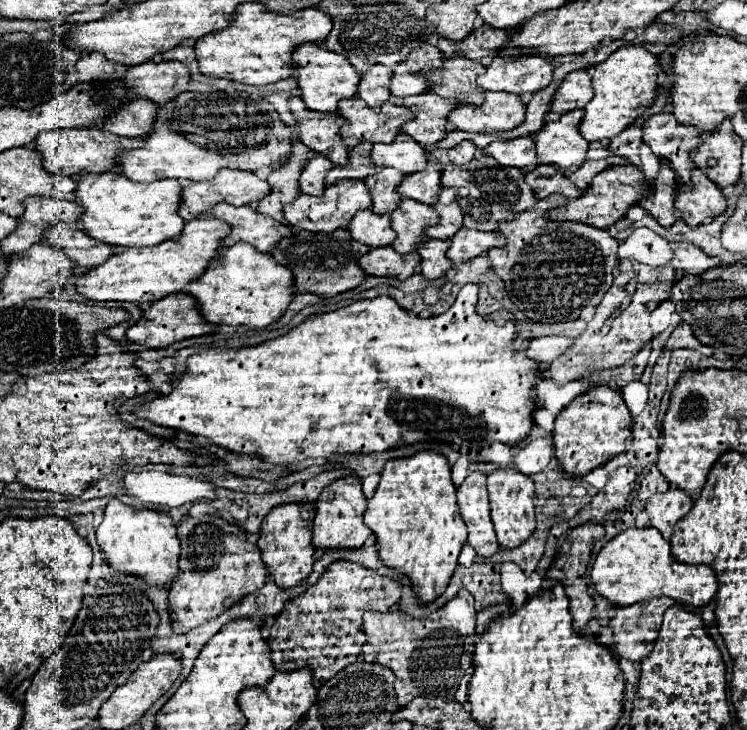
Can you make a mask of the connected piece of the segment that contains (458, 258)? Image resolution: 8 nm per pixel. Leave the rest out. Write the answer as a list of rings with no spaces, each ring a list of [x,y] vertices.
[[[468,228],[458,230],[458,234],[454,234],[454,238],[450,242],[452,244],[450,244],[446,256],[456,266],[476,258],[478,254],[486,252],[488,248],[506,244],[506,240],[504,240],[504,236],[500,236],[500,232],[482,232],[482,230],[468,230]]]

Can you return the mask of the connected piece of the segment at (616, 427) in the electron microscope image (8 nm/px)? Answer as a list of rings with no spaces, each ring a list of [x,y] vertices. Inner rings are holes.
[[[592,384],[564,406],[554,422],[554,446],[560,466],[572,476],[586,476],[590,470],[606,464],[610,458],[626,450],[624,442],[630,436],[630,424],[630,410],[620,390],[606,384]]]

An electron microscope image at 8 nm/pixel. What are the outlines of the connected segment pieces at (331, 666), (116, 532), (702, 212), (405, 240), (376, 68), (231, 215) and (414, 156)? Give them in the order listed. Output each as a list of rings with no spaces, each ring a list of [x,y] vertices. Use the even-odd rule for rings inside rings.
[[[336,560],[318,578],[314,586],[286,602],[284,610],[276,616],[270,628],[272,660],[276,670],[298,670],[310,666],[316,680],[328,680],[336,676],[346,664],[358,660],[366,634],[362,634],[362,616],[368,610],[390,610],[402,592],[402,582],[380,576],[378,572],[364,568],[362,564]]]
[[[112,498],[104,510],[104,520],[96,530],[96,540],[104,552],[104,560],[116,572],[138,574],[152,586],[166,586],[166,582],[178,574],[180,540],[174,520],[164,512],[132,508]]]
[[[694,168],[692,184],[678,184],[674,206],[686,224],[698,226],[724,212],[726,198],[720,188],[716,190],[716,184],[710,182],[710,178],[700,168]]]
[[[410,198],[400,200],[398,208],[390,212],[390,224],[396,232],[396,240],[392,242],[392,248],[400,254],[408,254],[416,250],[418,240],[424,234],[426,226],[434,226],[438,222],[438,214],[432,206],[414,202]]]
[[[382,64],[370,66],[370,70],[358,82],[358,96],[374,110],[380,110],[380,106],[390,98],[390,90],[388,90],[390,76],[392,70],[388,66]]]
[[[218,204],[206,212],[206,216],[226,220],[230,224],[230,236],[222,240],[222,246],[232,246],[236,242],[248,242],[258,252],[270,252],[274,242],[290,234],[290,228],[258,214],[250,206],[230,206]]]
[[[398,134],[390,144],[374,144],[370,158],[374,158],[374,166],[390,166],[402,170],[404,174],[420,172],[426,168],[426,152],[424,148],[412,140],[408,134]]]

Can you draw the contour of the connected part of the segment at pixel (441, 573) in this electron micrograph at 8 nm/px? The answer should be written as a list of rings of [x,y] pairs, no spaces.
[[[420,450],[406,458],[388,460],[380,484],[368,500],[364,522],[376,534],[382,562],[406,574],[422,602],[432,602],[444,592],[468,536],[446,456],[434,450]]]

